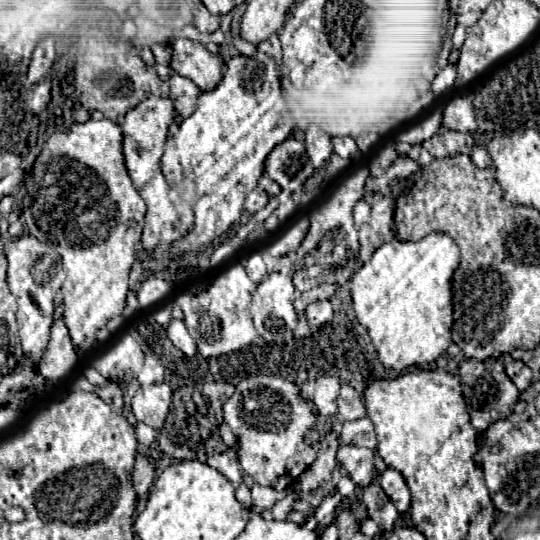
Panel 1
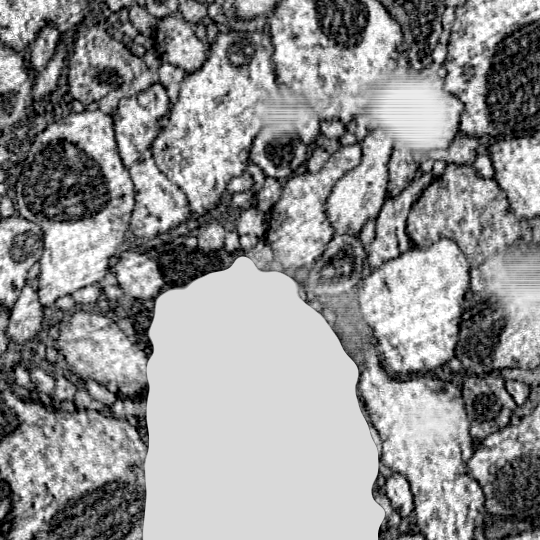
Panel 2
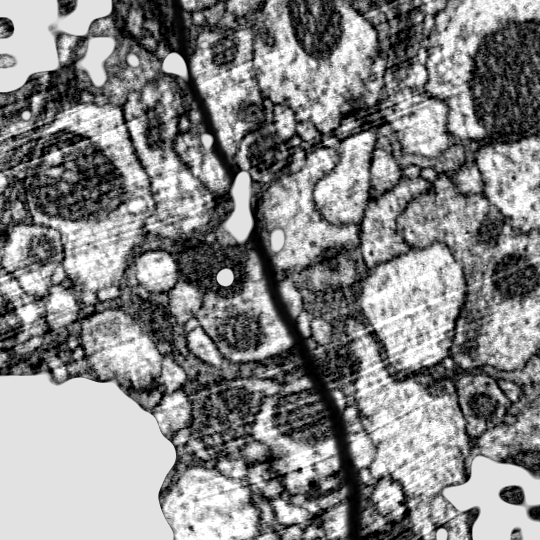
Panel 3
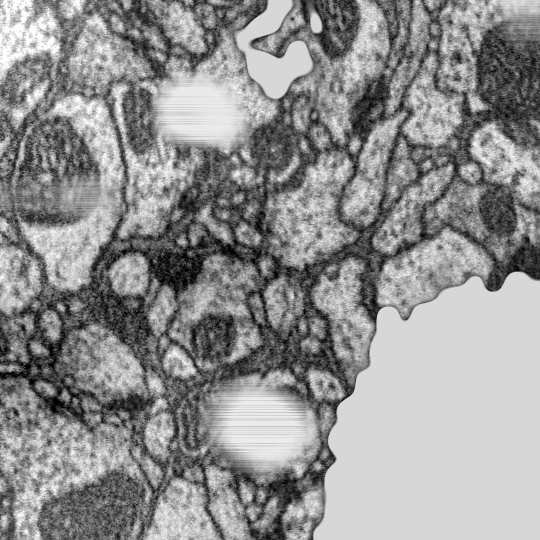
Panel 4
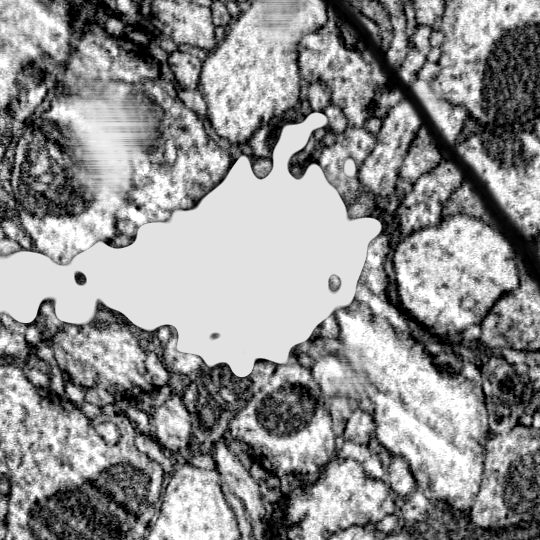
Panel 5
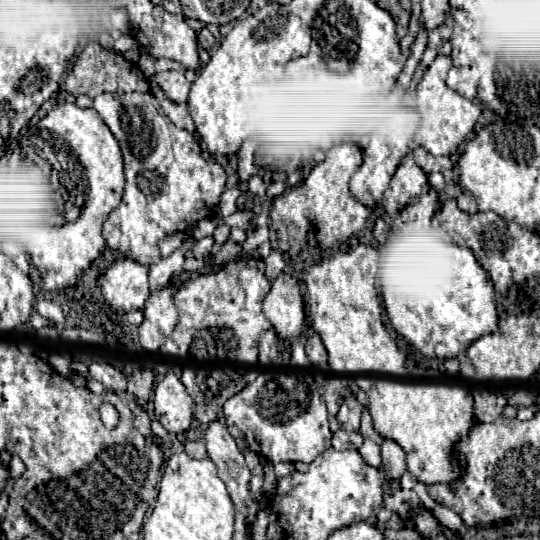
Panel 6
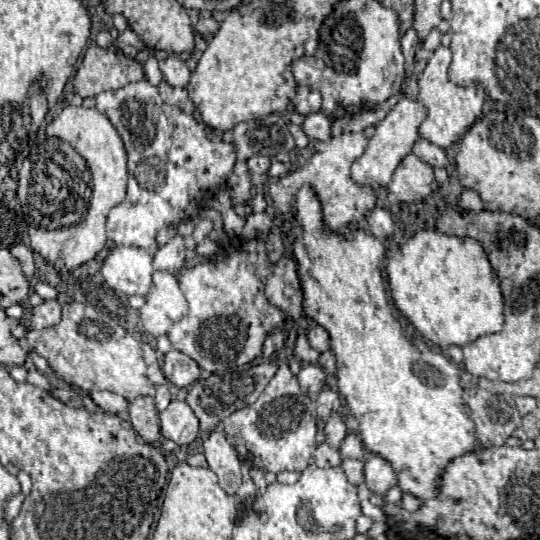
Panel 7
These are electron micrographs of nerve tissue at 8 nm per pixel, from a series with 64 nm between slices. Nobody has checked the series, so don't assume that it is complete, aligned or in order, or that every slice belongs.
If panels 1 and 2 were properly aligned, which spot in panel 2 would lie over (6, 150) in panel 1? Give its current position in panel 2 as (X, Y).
(6, 141)

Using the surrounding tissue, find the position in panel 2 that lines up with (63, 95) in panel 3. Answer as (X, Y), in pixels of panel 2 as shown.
(54, 101)

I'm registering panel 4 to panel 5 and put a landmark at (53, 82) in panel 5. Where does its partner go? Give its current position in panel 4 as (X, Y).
(56, 76)

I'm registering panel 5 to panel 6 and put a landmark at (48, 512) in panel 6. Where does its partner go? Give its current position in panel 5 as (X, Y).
(50, 526)

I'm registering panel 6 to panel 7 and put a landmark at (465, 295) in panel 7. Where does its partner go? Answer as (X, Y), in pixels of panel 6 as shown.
(460, 298)

